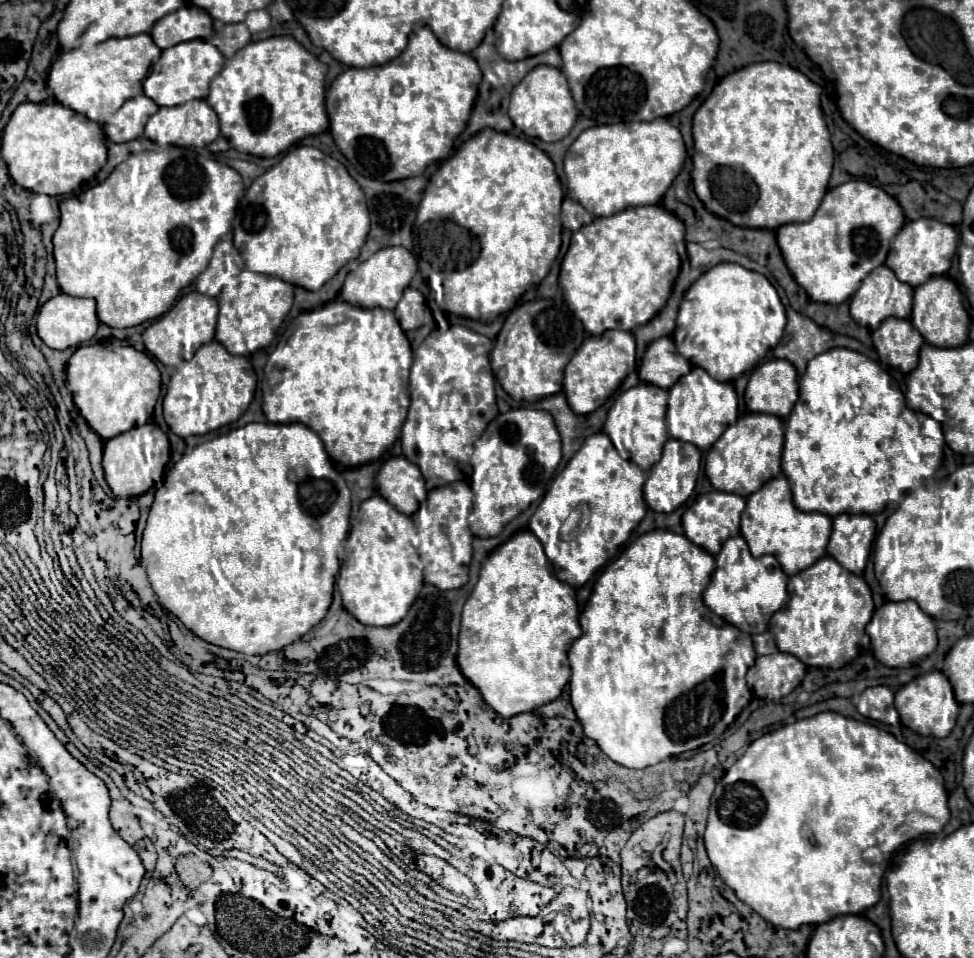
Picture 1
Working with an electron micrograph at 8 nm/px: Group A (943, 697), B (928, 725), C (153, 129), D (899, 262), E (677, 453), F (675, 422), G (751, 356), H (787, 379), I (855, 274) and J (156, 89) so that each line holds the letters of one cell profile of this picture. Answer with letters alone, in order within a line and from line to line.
A B
C
D
E
F
G
H
I
J

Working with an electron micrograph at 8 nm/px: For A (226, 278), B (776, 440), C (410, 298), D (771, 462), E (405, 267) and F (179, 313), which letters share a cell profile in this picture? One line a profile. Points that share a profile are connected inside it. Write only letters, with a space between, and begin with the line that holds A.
A
B D
C
E
F

